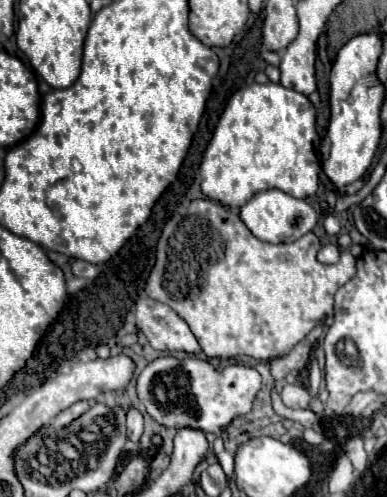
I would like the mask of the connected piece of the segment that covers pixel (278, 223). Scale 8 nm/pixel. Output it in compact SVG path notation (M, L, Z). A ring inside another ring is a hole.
M265 190L259 192L253 200L249 200L243 208L241 208L241 220L245 222L245 226L259 238L271 244L281 244L281 242L295 242L297 238L301 238L303 234L311 232L315 228L315 224L319 222L319 212L309 206L305 200L293 198L281 190Z

